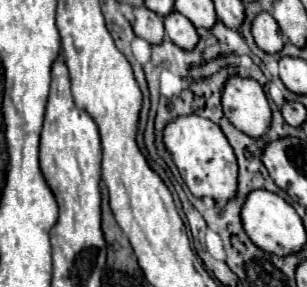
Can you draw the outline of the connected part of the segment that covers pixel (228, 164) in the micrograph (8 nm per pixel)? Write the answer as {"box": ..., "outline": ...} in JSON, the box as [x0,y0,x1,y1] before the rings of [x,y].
{"box":[164,114,238,202],"outline":[[[196,114],[180,116],[164,128],[164,144],[172,154],[188,190],[196,198],[208,196],[216,202],[228,202],[232,200],[232,196],[236,196],[236,176],[238,176],[236,156],[226,136],[214,122]]]}

